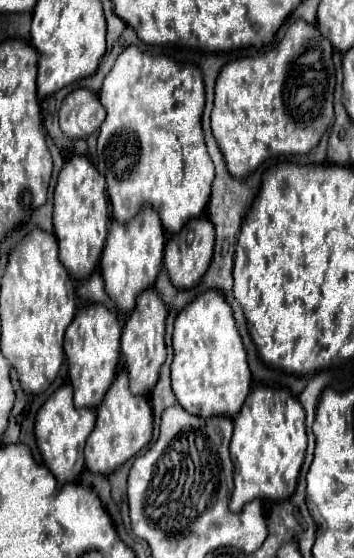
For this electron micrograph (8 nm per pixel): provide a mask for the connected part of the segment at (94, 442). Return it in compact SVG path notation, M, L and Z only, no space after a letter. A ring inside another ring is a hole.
M120 371L106 393L106 399L100 403L96 411L96 425L90 433L84 449L86 469L96 475L110 475L120 465L124 465L130 457L134 457L144 445L150 443L152 437L152 407L150 399L144 395L134 395L128 387L126 371Z

